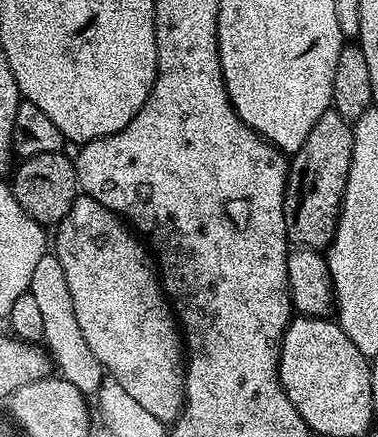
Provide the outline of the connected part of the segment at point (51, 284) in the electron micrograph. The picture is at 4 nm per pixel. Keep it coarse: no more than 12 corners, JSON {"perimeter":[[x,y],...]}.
{"perimeter":[[53,252],[29,270],[43,342],[57,371],[84,396],[103,365],[73,312],[69,280]]}

